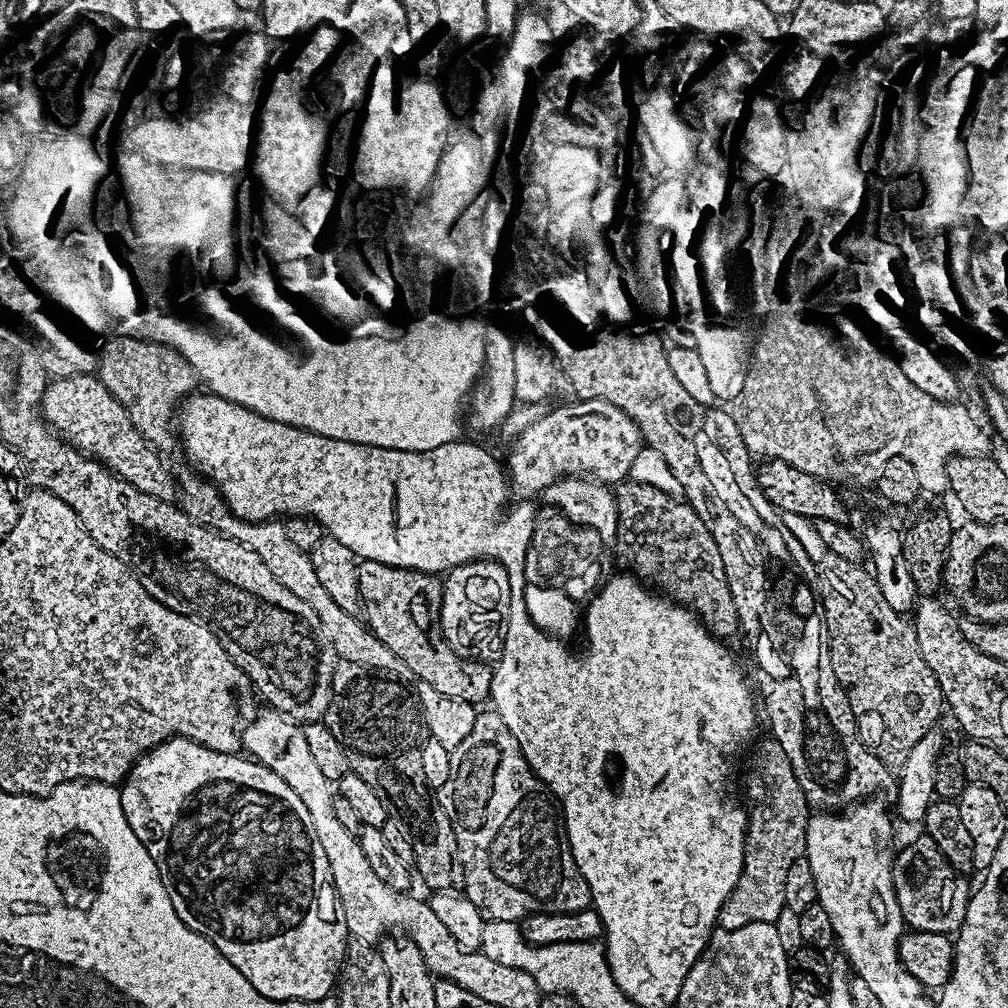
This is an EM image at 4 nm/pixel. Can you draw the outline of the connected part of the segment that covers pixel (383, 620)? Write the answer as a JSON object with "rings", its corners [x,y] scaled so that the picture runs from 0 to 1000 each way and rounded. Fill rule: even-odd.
{"rings":[[[357,556],[353,572],[359,611],[365,624],[403,657],[413,675],[431,681],[431,685],[442,688],[442,692],[454,692],[473,700],[487,691],[489,664],[475,655],[462,655],[454,650],[437,626],[437,594],[440,580],[436,570]]]}

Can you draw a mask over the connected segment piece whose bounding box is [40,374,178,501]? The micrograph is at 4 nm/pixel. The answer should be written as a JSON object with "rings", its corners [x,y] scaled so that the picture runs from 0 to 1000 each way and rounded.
{"rings":[[[80,371],[53,376],[44,388],[40,411],[44,420],[60,436],[82,448],[84,452],[98,456],[120,476],[141,486],[141,490],[149,490],[158,496],[176,495],[177,483],[172,469],[167,469],[166,462],[154,448],[156,445],[135,426],[121,399],[117,399],[117,395],[113,395],[113,391],[105,387],[98,373]]]}

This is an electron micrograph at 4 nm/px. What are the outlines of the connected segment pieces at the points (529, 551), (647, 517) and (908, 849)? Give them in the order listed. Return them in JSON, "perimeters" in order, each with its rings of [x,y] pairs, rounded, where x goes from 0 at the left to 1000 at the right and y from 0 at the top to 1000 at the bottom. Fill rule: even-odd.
{"perimeters":[[[[548,508],[533,517],[526,542],[520,547],[519,569],[523,580],[557,582],[569,596],[582,594],[597,573],[597,543],[599,537],[588,524],[573,522],[558,510]]],[[[630,478],[610,481],[609,491],[609,541],[616,558],[623,563],[620,564],[640,580],[654,585],[662,594],[688,607],[707,631],[722,633],[718,631],[726,631],[736,623],[736,608],[724,589],[716,550],[712,550],[712,542],[700,518],[692,514],[689,506],[678,495]]],[[[916,827],[910,829],[910,833],[903,834],[894,845],[892,842],[885,854],[885,874],[891,891],[891,899],[897,908],[897,916],[902,922],[910,925],[947,927],[951,925],[954,915],[958,911],[958,899],[962,888],[962,880],[960,881],[959,875],[956,874],[959,872],[941,859],[938,851],[935,851],[931,839],[927,839],[923,830]]]]}

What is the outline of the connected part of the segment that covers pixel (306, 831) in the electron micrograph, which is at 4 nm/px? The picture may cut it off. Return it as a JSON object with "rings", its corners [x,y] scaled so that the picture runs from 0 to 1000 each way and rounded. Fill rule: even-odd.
{"rings":[[[176,732],[165,734],[140,750],[123,771],[118,784],[121,804],[125,808],[125,815],[129,815],[129,823],[137,827],[149,851],[153,851],[161,879],[165,879],[165,887],[169,887],[169,895],[173,895],[177,911],[181,911],[188,923],[208,934],[246,971],[248,978],[252,978],[252,982],[256,982],[256,986],[265,992],[324,992],[330,987],[337,958],[341,954],[341,943],[345,941],[345,920],[337,907],[337,892],[333,890],[327,855],[323,855],[315,827],[312,827],[312,815],[308,815],[308,804],[304,804],[300,792],[296,792],[296,788],[292,788],[292,784],[288,784],[288,780],[284,780],[284,776],[280,776],[272,764],[255,758],[242,748],[208,744],[191,734]]]}

